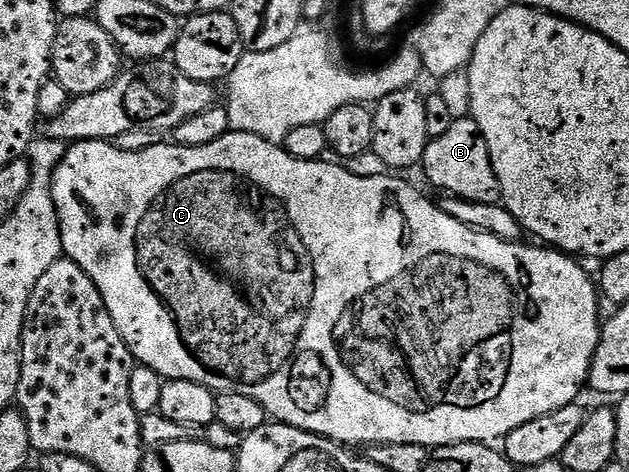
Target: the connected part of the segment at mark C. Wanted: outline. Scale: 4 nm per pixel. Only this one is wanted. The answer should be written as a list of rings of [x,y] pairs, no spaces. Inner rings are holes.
[[[229,132],[229,133],[227,133],[227,134],[223,134],[223,136],[222,136],[222,137],[221,137],[221,138],[219,138],[219,139],[218,139],[218,140],[214,140],[214,144],[202,144],[202,145],[201,145],[201,146],[178,146],[178,145],[175,145],[175,144],[169,144],[169,146],[167,146],[167,144],[166,144],[166,143],[164,143],[164,140],[160,140],[160,141],[157,141],[157,143],[156,143],[156,145],[155,145],[155,146],[150,146],[150,147],[147,147],[147,148],[145,148],[145,150],[140,150],[140,151],[124,151],[124,150],[121,150],[121,149],[120,149],[120,147],[118,147],[118,146],[117,146],[117,145],[116,145],[116,144],[113,144],[113,143],[112,143],[112,142],[111,142],[111,141],[108,141],[108,140],[101,140],[101,141],[99,141],[99,142],[76,142],[76,143],[73,143],[73,144],[72,144],[72,145],[69,145],[69,146],[68,146],[68,147],[67,147],[67,151],[66,151],[66,154],[65,154],[65,156],[64,156],[64,159],[62,159],[62,160],[61,160],[61,162],[60,162],[60,163],[59,163],[59,164],[58,164],[58,165],[57,165],[57,168],[56,168],[56,171],[55,171],[55,172],[54,172],[54,174],[53,174],[53,186],[52,186],[52,198],[53,198],[53,202],[54,202],[54,204],[55,204],[55,205],[56,205],[56,210],[57,210],[57,215],[58,215],[58,216],[59,216],[59,218],[60,218],[60,228],[61,228],[61,242],[62,242],[62,245],[63,245],[63,253],[64,253],[64,254],[65,254],[65,255],[67,255],[67,257],[69,257],[69,258],[72,258],[72,259],[73,259],[73,260],[74,260],[74,261],[75,261],[75,262],[77,262],[77,263],[78,263],[78,265],[79,265],[79,266],[81,266],[81,267],[82,267],[82,268],[83,268],[83,270],[84,270],[84,271],[85,271],[85,272],[87,272],[87,274],[89,274],[89,275],[90,275],[90,277],[92,277],[92,279],[93,279],[93,280],[94,280],[94,284],[95,284],[95,285],[96,285],[96,287],[97,287],[97,288],[98,288],[98,292],[102,292],[102,300],[103,300],[103,301],[104,301],[104,303],[105,303],[105,304],[106,304],[106,308],[107,308],[107,309],[108,309],[108,311],[109,311],[109,312],[110,312],[110,316],[111,316],[111,317],[112,317],[112,319],[113,319],[113,320],[114,320],[114,324],[115,324],[115,325],[116,325],[116,327],[117,327],[117,328],[118,328],[118,332],[119,332],[119,333],[120,333],[120,335],[121,335],[121,336],[122,336],[122,340],[126,340],[126,344],[127,344],[127,345],[128,345],[128,347],[129,347],[129,348],[130,348],[130,352],[131,352],[131,353],[132,353],[132,356],[133,356],[133,359],[135,359],[135,361],[136,361],[136,362],[137,362],[137,363],[139,363],[139,365],[142,365],[142,366],[149,366],[149,367],[150,367],[150,368],[154,368],[154,372],[158,372],[158,373],[159,373],[159,374],[160,374],[160,376],[161,376],[161,378],[163,378],[163,379],[165,379],[165,380],[167,380],[167,379],[170,379],[170,378],[181,378],[181,379],[182,379],[182,380],[194,380],[194,381],[195,381],[195,382],[197,382],[197,383],[198,383],[198,384],[202,384],[202,385],[203,385],[203,386],[207,386],[207,387],[208,387],[208,389],[209,389],[209,390],[211,390],[211,391],[213,391],[213,392],[219,392],[219,391],[221,391],[221,390],[225,390],[225,391],[226,391],[226,392],[242,392],[242,394],[243,394],[243,395],[244,395],[244,396],[250,396],[250,398],[251,398],[251,399],[252,399],[252,400],[258,400],[258,404],[262,404],[262,408],[263,408],[263,409],[264,409],[264,410],[265,410],[265,412],[267,412],[267,413],[268,413],[268,416],[269,416],[269,419],[272,419],[272,420],[275,420],[275,421],[277,421],[277,422],[281,422],[281,423],[284,423],[284,424],[286,424],[286,425],[292,425],[292,426],[293,426],[293,427],[294,427],[294,428],[298,428],[298,429],[302,429],[302,430],[309,430],[309,431],[310,431],[310,433],[312,433],[312,434],[320,434],[320,435],[322,435],[322,436],[323,436],[323,437],[324,437],[324,438],[331,438],[331,439],[332,439],[332,441],[333,441],[333,442],[338,442],[338,443],[341,443],[341,444],[352,444],[352,443],[348,443],[348,442],[364,442],[364,443],[363,443],[363,444],[422,444],[422,445],[423,445],[423,446],[427,446],[427,447],[429,447],[429,448],[439,448],[439,447],[442,447],[442,446],[453,446],[453,445],[454,445],[454,444],[458,444],[458,443],[459,443],[459,442],[483,442],[483,443],[485,443],[485,444],[492,444],[492,443],[495,443],[495,441],[494,441],[494,440],[495,440],[495,438],[496,438],[496,441],[497,441],[497,440],[503,440],[503,438],[504,438],[504,437],[505,437],[505,436],[507,436],[507,435],[508,435],[508,434],[509,434],[509,433],[510,433],[510,432],[512,432],[512,431],[513,431],[513,430],[514,430],[514,428],[520,428],[520,427],[521,427],[521,426],[522,426],[522,424],[526,424],[526,423],[527,423],[527,422],[529,422],[529,421],[530,421],[530,420],[534,420],[534,419],[535,419],[535,418],[537,418],[537,417],[538,417],[538,416],[546,416],[546,415],[547,415],[547,414],[549,414],[549,413],[550,413],[550,412],[554,412],[554,411],[555,411],[555,410],[557,410],[557,409],[558,409],[558,408],[566,408],[566,407],[567,407],[567,406],[570,406],[570,405],[573,405],[573,403],[575,403],[575,402],[576,402],[576,401],[577,401],[577,399],[579,399],[579,398],[576,398],[576,397],[578,397],[578,396],[579,396],[579,394],[580,394],[580,385],[581,385],[581,386],[582,386],[582,387],[583,387],[583,386],[584,386],[584,385],[585,385],[585,383],[587,383],[587,381],[588,381],[588,373],[589,373],[589,372],[590,372],[590,368],[591,368],[591,367],[592,367],[592,357],[593,357],[593,356],[594,356],[594,352],[595,352],[595,351],[596,351],[596,349],[597,349],[597,348],[598,348],[598,340],[599,340],[599,339],[600,339],[600,327],[601,327],[601,325],[602,325],[602,317],[601,317],[601,318],[600,318],[600,302],[601,302],[601,299],[600,299],[600,298],[599,298],[599,297],[598,297],[598,286],[597,286],[597,283],[596,283],[596,282],[595,282],[595,281],[594,281],[594,278],[593,278],[593,275],[592,275],[592,278],[591,278],[591,276],[590,276],[590,275],[588,275],[588,274],[587,274],[587,272],[586,272],[586,271],[584,271],[584,270],[583,270],[583,268],[582,268],[582,267],[580,267],[580,266],[579,266],[579,264],[580,264],[580,265],[581,265],[581,263],[580,263],[580,262],[579,262],[579,261],[577,261],[577,259],[576,259],[576,258],[575,258],[575,257],[573,257],[573,255],[570,255],[570,254],[565,254],[565,253],[564,253],[564,251],[562,251],[562,250],[558,250],[558,249],[555,249],[555,248],[549,248],[549,247],[548,247],[548,246],[547,246],[547,245],[544,245],[544,244],[532,244],[532,245],[536,245],[536,246],[523,246],[523,244],[522,244],[522,243],[523,243],[523,241],[520,241],[520,240],[517,240],[517,241],[508,241],[508,240],[506,240],[506,239],[502,239],[502,238],[499,238],[499,237],[498,237],[498,235],[494,235],[494,234],[490,234],[490,233],[488,233],[488,232],[486,232],[486,231],[484,231],[484,230],[482,230],[482,229],[476,229],[476,228],[475,228],[475,227],[473,227],[473,226],[470,226],[470,225],[468,225],[468,224],[466,224],[466,223],[464,223],[464,222],[459,222],[459,221],[458,221],[458,219],[456,219],[456,218],[453,218],[453,217],[452,217],[452,215],[451,215],[451,213],[449,213],[449,211],[448,211],[448,210],[447,210],[447,209],[445,209],[445,207],[444,207],[444,210],[443,210],[443,208],[442,208],[442,207],[440,207],[440,206],[435,206],[435,204],[434,204],[434,203],[432,203],[432,202],[431,202],[431,200],[430,200],[430,199],[428,199],[428,198],[427,198],[427,196],[426,196],[426,195],[424,195],[424,194],[423,194],[423,192],[422,192],[422,191],[420,191],[420,190],[415,190],[415,188],[414,188],[414,187],[412,187],[412,186],[411,186],[411,184],[410,184],[410,183],[408,183],[408,182],[403,182],[403,180],[402,180],[402,179],[400,179],[400,178],[403,178],[403,177],[400,177],[400,176],[393,176],[393,175],[392,175],[392,174],[391,174],[391,173],[388,173],[388,172],[380,172],[380,173],[384,173],[384,174],[355,174],[355,172],[354,172],[354,171],[352,171],[352,170],[347,170],[347,168],[346,168],[346,167],[344,167],[344,166],[347,166],[347,165],[344,165],[344,164],[337,164],[337,163],[336,163],[336,162],[335,162],[335,161],[332,161],[332,162],[333,162],[333,163],[332,163],[332,162],[328,162],[328,161],[329,161],[329,160],[317,160],[317,161],[314,161],[314,162],[311,162],[311,161],[310,161],[310,160],[298,160],[298,159],[297,159],[297,158],[295,158],[295,157],[294,157],[294,156],[290,156],[290,155],[289,155],[289,154],[287,154],[287,152],[286,152],[286,151],[284,151],[284,147],[283,147],[283,145],[276,145],[276,144],[274,144],[274,143],[270,143],[270,142],[268,142],[268,141],[267,141],[267,140],[266,140],[266,139],[262,139],[262,138],[260,138],[260,137],[259,137],[259,136],[258,136],[258,135],[252,135],[252,134],[245,134],[245,133],[235,133],[235,132]],[[308,262],[309,262],[309,264],[310,264],[310,265],[312,265],[312,299],[310,299],[310,300],[309,300],[309,302],[308,302],[308,311],[306,311],[306,312],[305,312],[305,314],[304,314],[304,318],[303,318],[303,316],[302,316],[302,315],[300,315],[300,314],[296,314],[296,313],[298,313],[298,312],[299,312],[299,310],[300,310],[300,306],[299,306],[299,304],[298,304],[298,303],[296,303],[296,302],[304,302],[304,301],[306,301],[306,300],[307,300],[307,298],[308,298]],[[292,326],[296,326],[296,330],[297,330],[297,334],[296,334],[296,339],[294,339],[294,340],[293,340],[293,342],[292,342]]]

